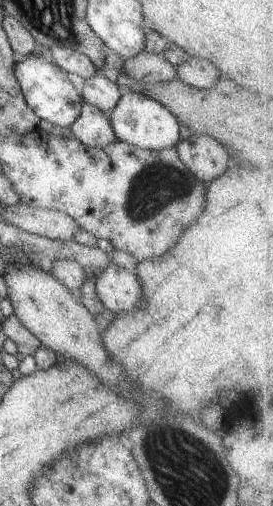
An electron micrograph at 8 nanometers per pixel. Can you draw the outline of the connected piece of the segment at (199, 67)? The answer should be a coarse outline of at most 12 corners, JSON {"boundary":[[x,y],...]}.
{"boundary":[[202,58],[176,67],[177,79],[196,89],[211,88],[220,70]]}

